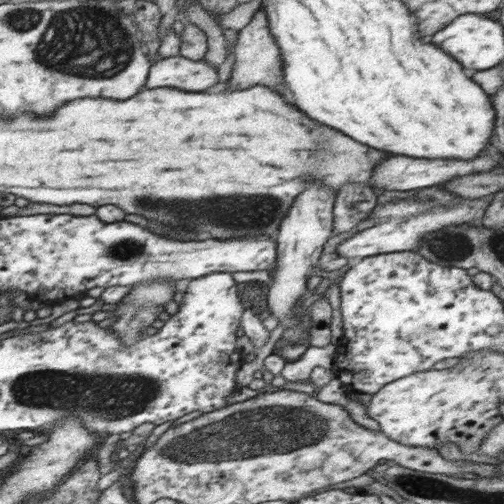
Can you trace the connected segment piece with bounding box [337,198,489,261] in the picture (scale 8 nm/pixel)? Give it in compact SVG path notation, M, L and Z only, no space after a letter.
M486 198L478 200L464 200L456 208L438 208L428 214L418 214L418 216L409 216L408 218L393 218L388 222L371 226L360 231L358 234L337 244L337 253L344 258L350 258L357 261L366 257L374 257L377 254L388 254L392 252L414 251L418 243L431 232L447 227L448 225L474 225L479 223L478 218L482 218L484 210L489 208Z

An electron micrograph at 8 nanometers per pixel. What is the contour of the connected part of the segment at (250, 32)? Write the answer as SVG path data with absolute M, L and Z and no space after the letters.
M262 8L258 9L252 20L238 33L238 42L234 48L234 64L230 78L227 80L227 90L234 90L236 86L252 88L258 84L275 89L284 84L283 54L278 48L278 43L274 42L273 35L270 22L267 21L267 12Z

